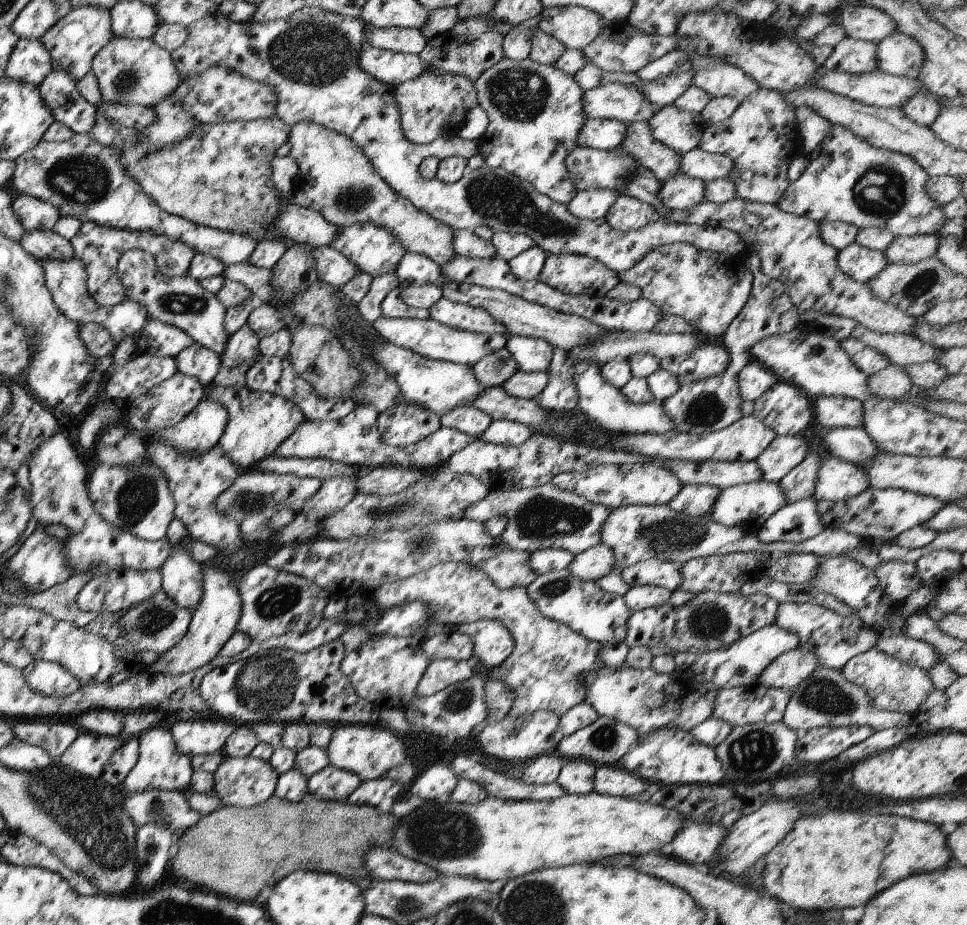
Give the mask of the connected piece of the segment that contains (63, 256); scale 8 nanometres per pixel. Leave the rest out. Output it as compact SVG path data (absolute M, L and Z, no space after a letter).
M24 230L19 244L36 261L71 260L73 258L73 248L69 241L52 230Z

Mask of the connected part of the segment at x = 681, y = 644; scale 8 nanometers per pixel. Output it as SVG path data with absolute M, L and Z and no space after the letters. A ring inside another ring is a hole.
M739 591L693 593L693 598L676 606L673 599L659 607L632 612L627 618L624 643L628 648L646 646L653 656L679 652L710 653L769 625L776 620L778 602L763 595L743 596Z

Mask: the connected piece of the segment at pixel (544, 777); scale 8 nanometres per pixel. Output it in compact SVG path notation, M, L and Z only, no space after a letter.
M556 752L549 753L543 756L538 756L527 764L527 768L523 770L520 779L523 784L531 786L547 786L556 782L557 775L564 759L557 756Z

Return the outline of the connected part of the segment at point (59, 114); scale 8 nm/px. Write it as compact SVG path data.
M52 70L39 84L39 96L55 122L68 126L73 134L87 133L95 124L96 109L77 92L75 84L69 74Z

